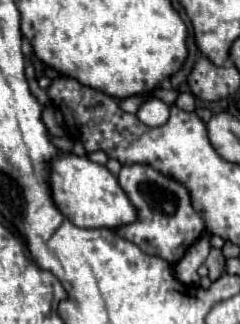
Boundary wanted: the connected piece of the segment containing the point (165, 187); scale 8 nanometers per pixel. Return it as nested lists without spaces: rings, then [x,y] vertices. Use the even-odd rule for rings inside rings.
[[[146,164],[122,166],[118,174],[118,184],[136,206],[138,226],[120,226],[114,232],[120,238],[134,242],[144,254],[158,256],[170,264],[180,262],[186,250],[204,234],[202,216],[192,208],[188,190],[174,178],[168,178]]]

